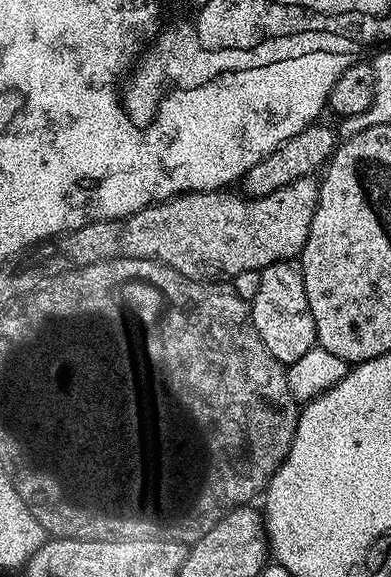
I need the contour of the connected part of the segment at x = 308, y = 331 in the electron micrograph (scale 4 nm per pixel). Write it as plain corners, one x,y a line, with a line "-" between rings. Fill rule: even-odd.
294,261
272,263
268,268
261,270
260,292
254,301
249,302
249,306
252,323
264,343
264,347
268,347
268,351
275,361
289,367
296,359
300,359
300,355
315,348
318,339
316,323
312,319
312,307
308,307
308,295
304,291
301,268

